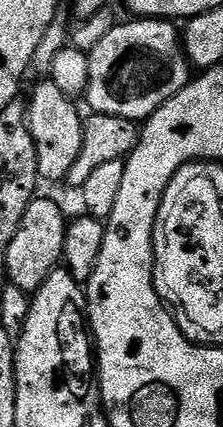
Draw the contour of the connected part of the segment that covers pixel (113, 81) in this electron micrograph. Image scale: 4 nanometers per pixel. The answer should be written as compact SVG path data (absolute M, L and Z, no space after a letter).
M146 17L130 21L105 32L95 48L90 48L85 100L96 115L145 121L165 101L187 87L193 78L193 68L183 49L180 28L174 22Z

